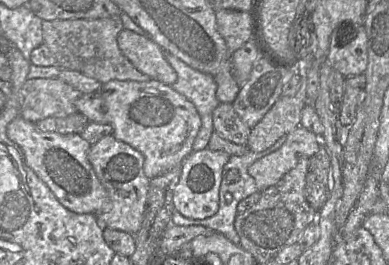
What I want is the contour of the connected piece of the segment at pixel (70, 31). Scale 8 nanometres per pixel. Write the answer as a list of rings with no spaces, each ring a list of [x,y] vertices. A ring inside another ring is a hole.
[[[120,16],[100,19],[58,19],[42,21],[43,43],[49,48],[61,69],[78,71],[99,82],[111,80],[146,82],[151,80],[123,55],[117,36],[123,29]]]

